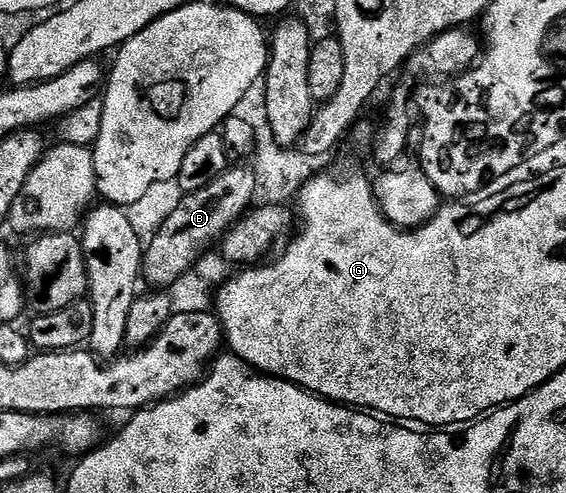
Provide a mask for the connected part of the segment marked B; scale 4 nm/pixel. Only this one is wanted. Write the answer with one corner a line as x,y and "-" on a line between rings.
253,165
227,167
224,174
198,191
185,193
166,216
158,233
145,245
141,275
158,290
169,289
184,272
240,220
256,198
256,176

